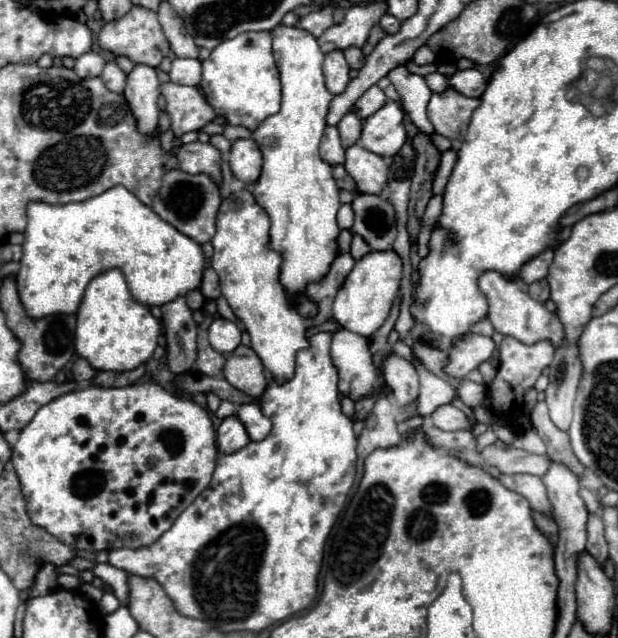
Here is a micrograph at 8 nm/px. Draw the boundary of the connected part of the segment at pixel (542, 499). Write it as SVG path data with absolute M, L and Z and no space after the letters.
M502 475L500 483L506 489L526 497L530 501L532 511L538 511L538 513L554 519L554 513L552 513L552 507L550 507L550 499L546 495L546 487L544 487L540 477L536 477L536 475Z

